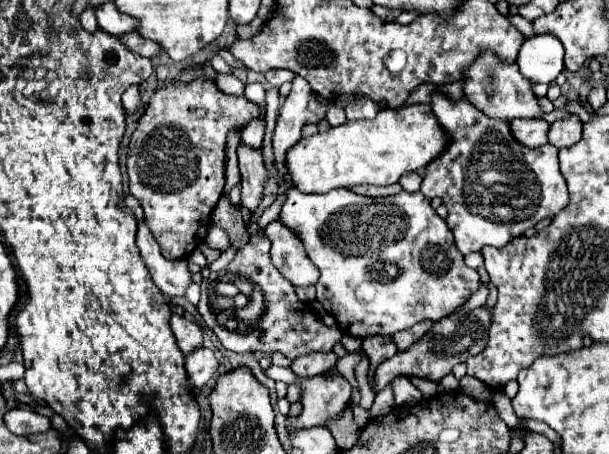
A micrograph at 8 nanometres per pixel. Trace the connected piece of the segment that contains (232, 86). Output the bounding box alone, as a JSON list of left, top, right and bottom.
[216,73,244,95]

